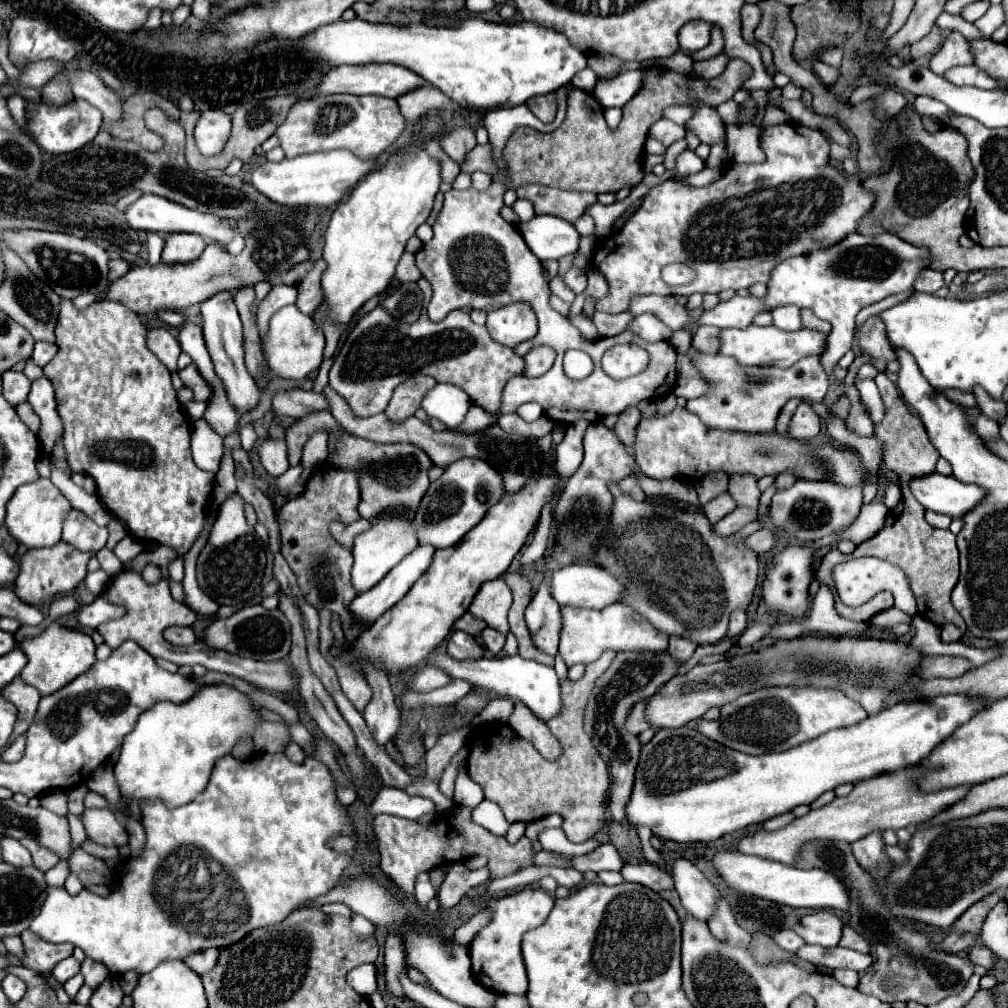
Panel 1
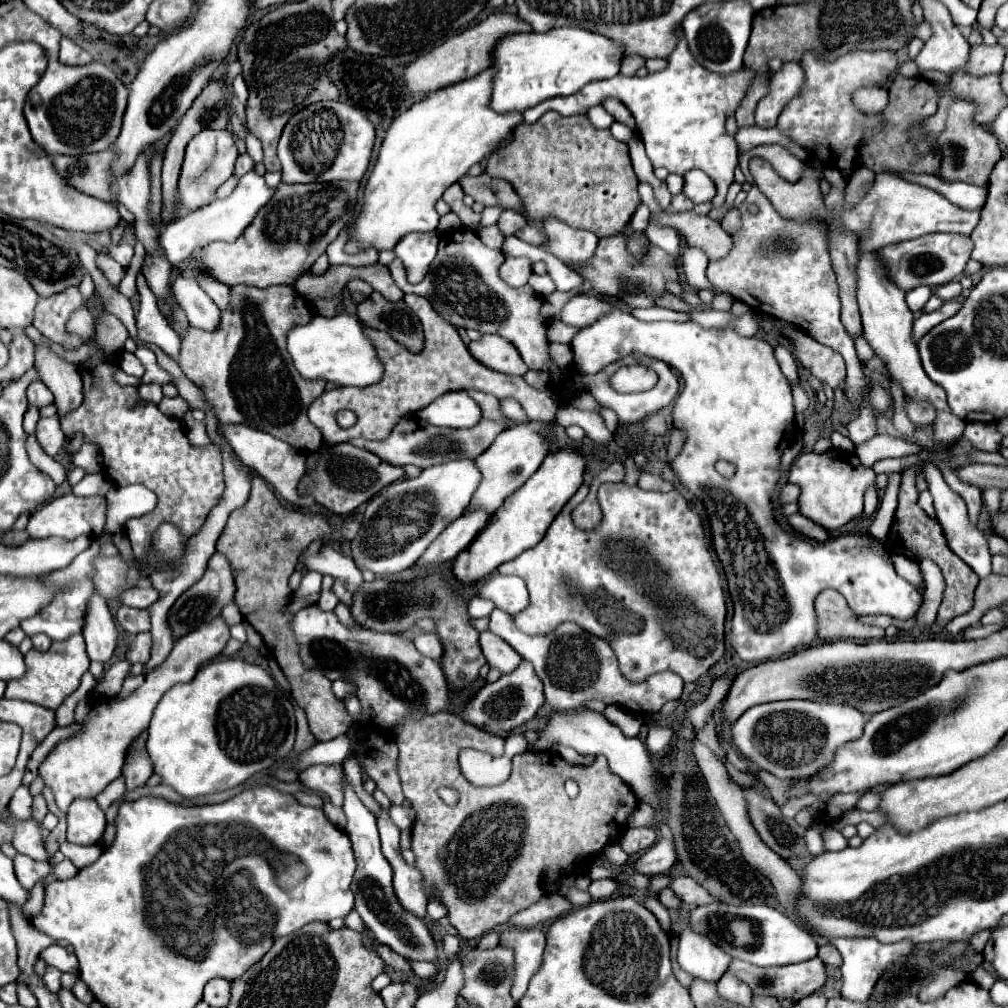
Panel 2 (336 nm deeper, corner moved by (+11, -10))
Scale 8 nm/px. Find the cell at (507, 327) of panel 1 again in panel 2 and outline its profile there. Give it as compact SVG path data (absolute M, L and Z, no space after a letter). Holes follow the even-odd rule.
M485 334L477 342L469 344L469 352L477 362L501 374L523 376L529 370L527 364L521 360L521 356L517 356L517 350L513 348L513 344L509 344L507 340L501 340L501 336Z

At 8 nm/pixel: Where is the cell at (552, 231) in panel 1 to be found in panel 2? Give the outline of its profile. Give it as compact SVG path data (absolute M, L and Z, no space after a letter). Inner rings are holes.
M507 258L503 262L503 266L499 268L501 280L505 280L513 288L525 286L531 272L533 272L533 268L531 268L531 262L527 258Z

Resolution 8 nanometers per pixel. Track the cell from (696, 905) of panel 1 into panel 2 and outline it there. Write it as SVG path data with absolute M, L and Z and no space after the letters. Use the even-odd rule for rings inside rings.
M689 926L683 928L679 936L677 962L685 972L705 982L719 982L731 961L732 957L717 948L717 944L705 940L705 936L697 936Z

